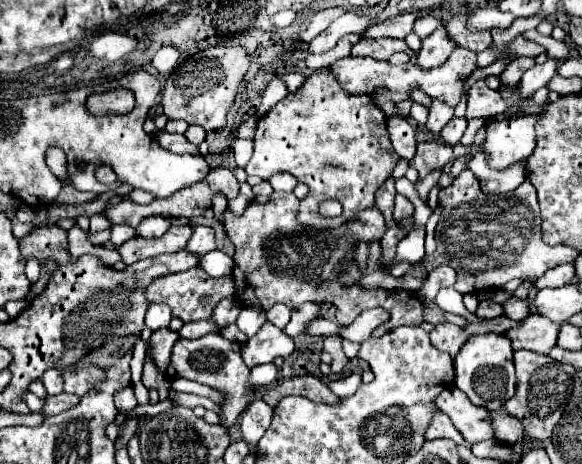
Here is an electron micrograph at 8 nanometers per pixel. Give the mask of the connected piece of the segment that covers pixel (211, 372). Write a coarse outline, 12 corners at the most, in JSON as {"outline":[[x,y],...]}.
{"outline":[[207,334],[179,338],[175,378],[223,394],[219,424],[231,428],[255,390],[241,344]]}

